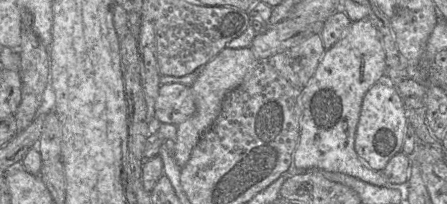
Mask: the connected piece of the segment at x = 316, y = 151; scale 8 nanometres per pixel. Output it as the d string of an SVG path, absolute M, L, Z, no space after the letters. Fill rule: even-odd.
M368 18L351 22L344 35L332 47L325 50L314 75L301 89L300 134L293 158L293 169L340 172L373 185L390 186L382 171L371 169L360 159L354 147L364 95L380 81L386 69L385 50L374 25Z

